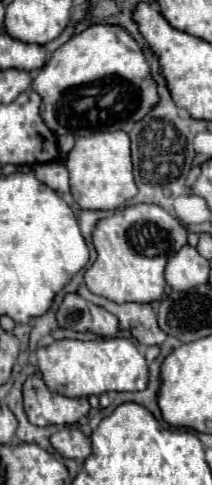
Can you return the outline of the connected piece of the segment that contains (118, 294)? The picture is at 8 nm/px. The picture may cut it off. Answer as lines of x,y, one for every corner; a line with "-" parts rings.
134,205
126,209
118,209
112,217
102,219
94,229
94,247
98,251
96,263
86,271
86,287
108,301
118,305
122,303
152,303
158,301
164,293
164,267
172,255
176,255
186,245
186,229
184,225
166,213
158,205

